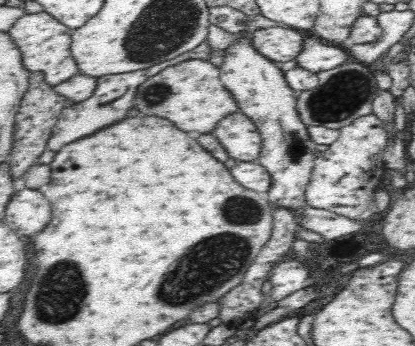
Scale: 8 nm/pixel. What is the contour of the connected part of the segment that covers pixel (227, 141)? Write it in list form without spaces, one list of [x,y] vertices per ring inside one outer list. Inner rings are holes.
[[[241,111],[218,122],[214,135],[238,162],[256,161],[261,152],[261,136],[256,124]]]

